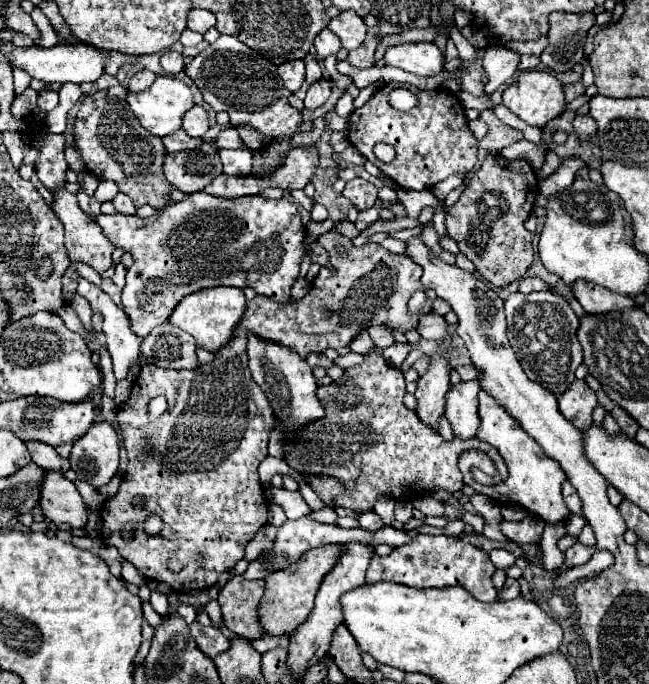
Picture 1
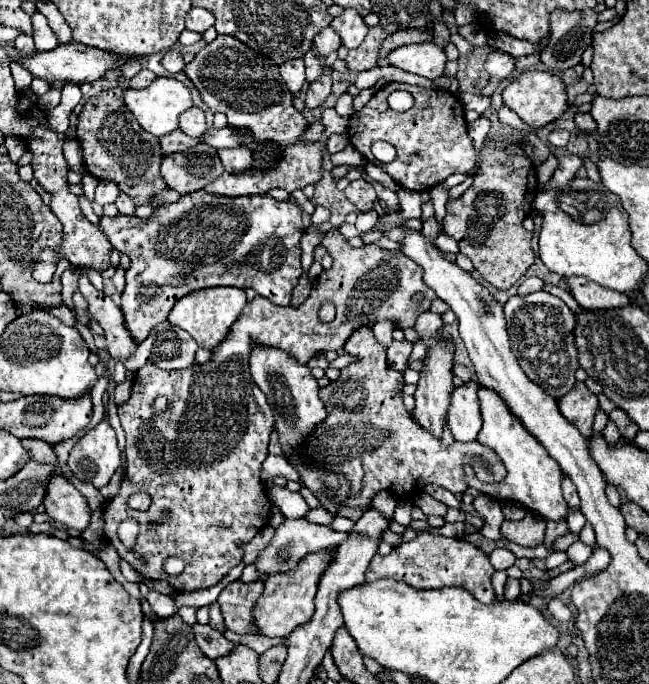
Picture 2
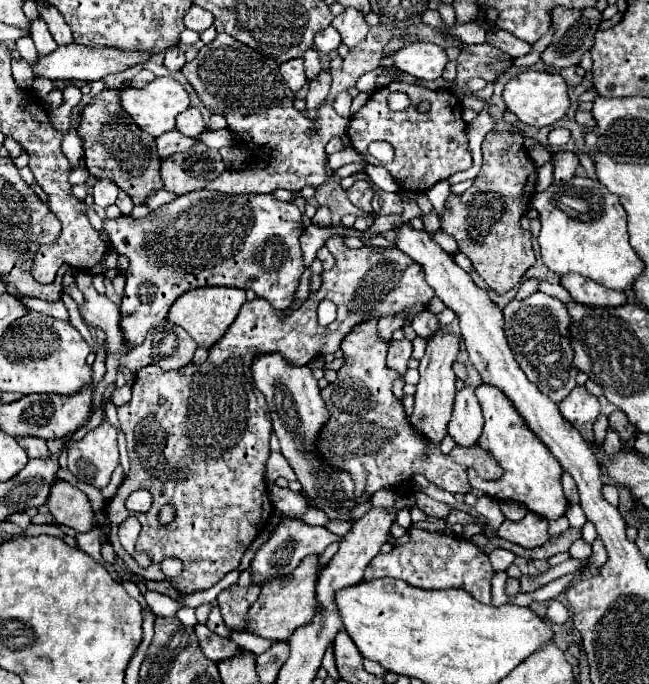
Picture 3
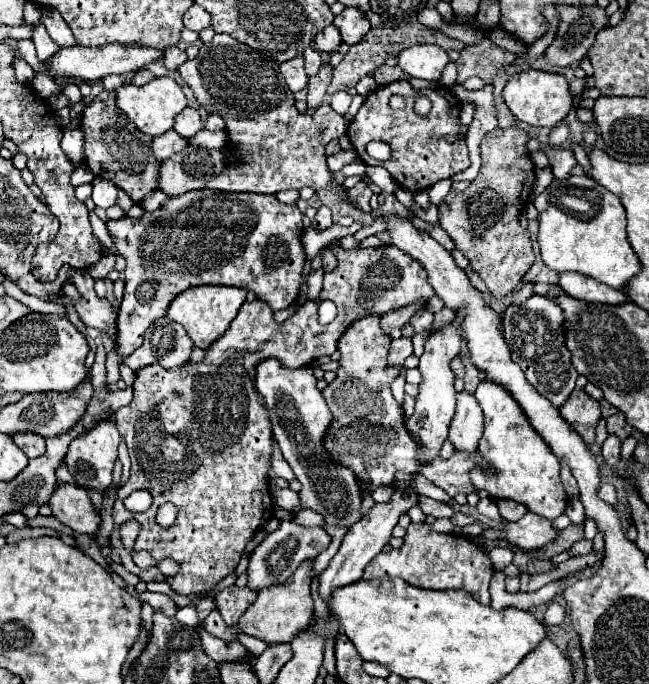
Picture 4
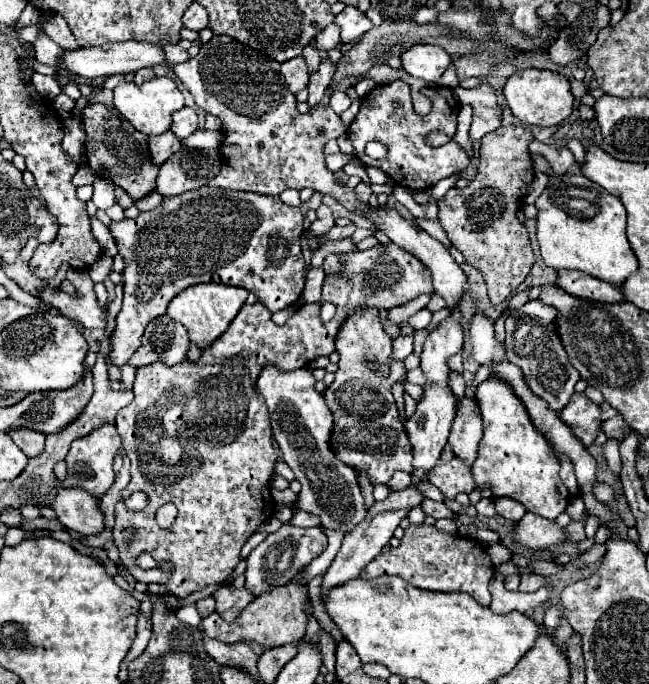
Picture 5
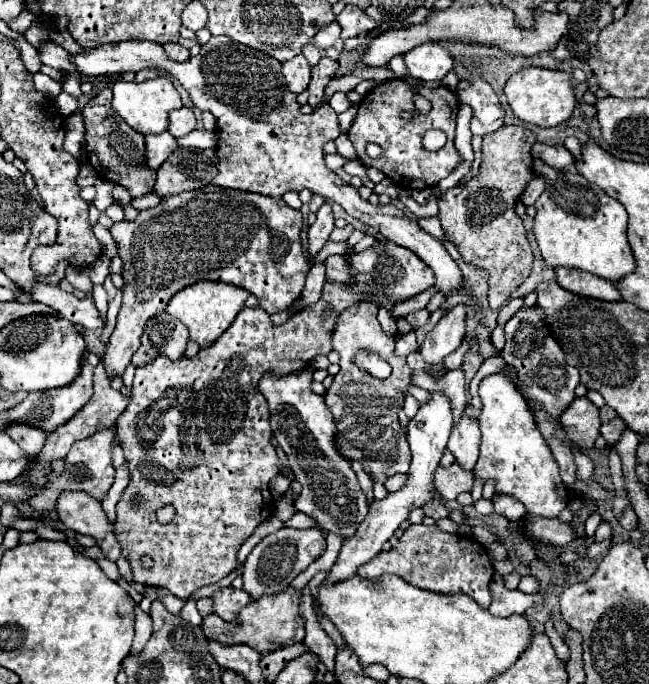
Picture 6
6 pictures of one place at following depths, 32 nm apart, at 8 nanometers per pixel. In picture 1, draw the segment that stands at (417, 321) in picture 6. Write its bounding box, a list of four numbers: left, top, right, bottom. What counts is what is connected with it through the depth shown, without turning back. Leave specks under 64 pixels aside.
[416,312,452,350]

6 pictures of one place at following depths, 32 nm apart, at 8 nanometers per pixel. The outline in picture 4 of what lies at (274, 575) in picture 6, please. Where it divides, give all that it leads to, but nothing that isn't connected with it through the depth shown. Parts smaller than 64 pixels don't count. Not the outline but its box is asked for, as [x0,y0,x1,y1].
[246,520,330,592]

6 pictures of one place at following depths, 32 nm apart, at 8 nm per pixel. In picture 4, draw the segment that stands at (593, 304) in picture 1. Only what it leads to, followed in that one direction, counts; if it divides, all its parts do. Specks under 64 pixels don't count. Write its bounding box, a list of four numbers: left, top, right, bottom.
[560,272,626,304]

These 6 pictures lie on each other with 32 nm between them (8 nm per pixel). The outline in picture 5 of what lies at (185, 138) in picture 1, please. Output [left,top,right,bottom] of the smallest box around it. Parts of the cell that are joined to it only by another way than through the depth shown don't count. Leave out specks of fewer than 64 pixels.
[148,130,180,166]

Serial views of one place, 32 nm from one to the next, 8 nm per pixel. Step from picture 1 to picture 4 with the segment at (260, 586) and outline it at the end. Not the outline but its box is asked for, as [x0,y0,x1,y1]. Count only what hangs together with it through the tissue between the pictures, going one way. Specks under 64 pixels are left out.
[216,588,256,624]

